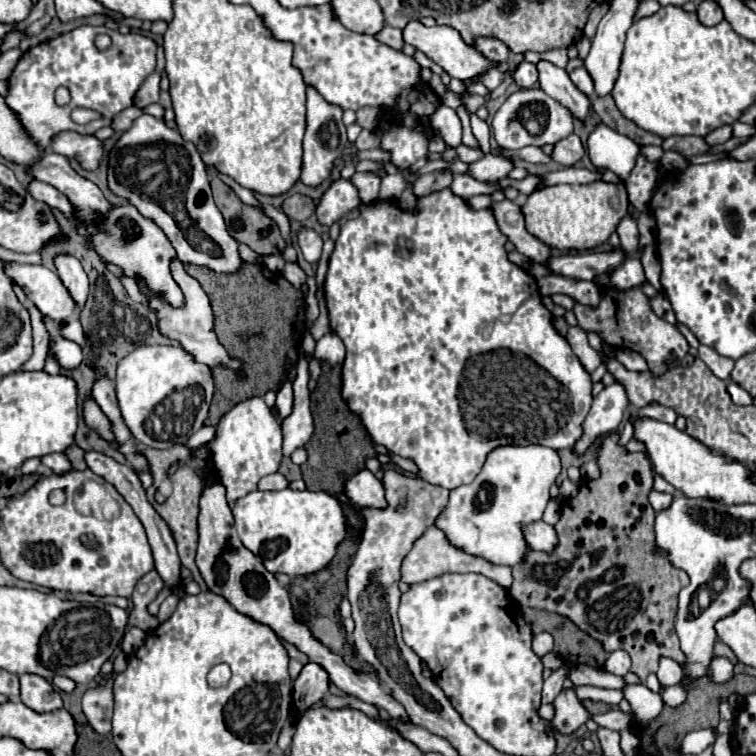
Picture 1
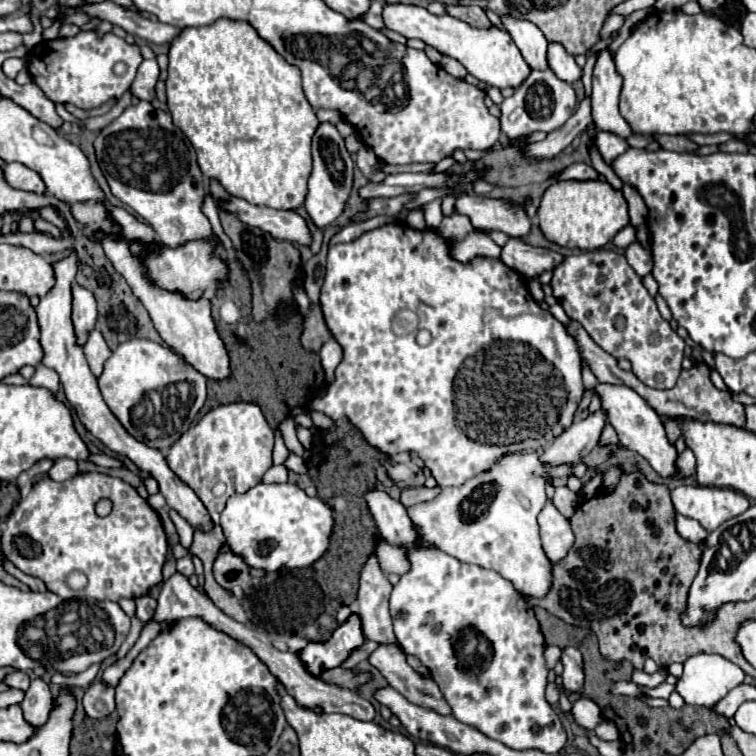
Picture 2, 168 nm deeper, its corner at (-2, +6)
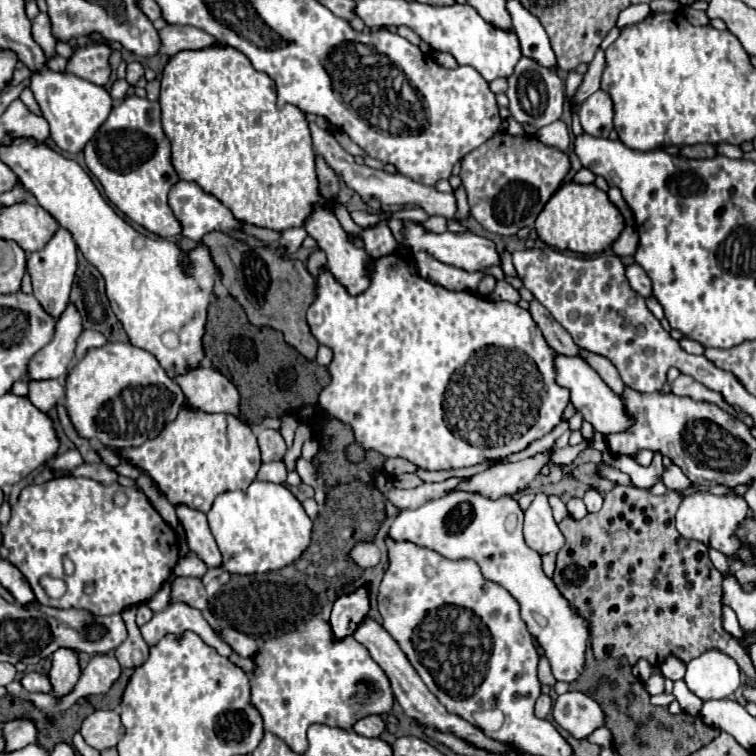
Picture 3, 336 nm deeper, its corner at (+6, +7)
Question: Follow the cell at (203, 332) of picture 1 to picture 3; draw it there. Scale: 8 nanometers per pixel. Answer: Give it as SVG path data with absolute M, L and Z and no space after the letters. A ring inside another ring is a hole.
M189 367L187 373L177 375L175 381L181 385L187 401L207 413L233 413L239 415L239 393L227 377L217 369Z

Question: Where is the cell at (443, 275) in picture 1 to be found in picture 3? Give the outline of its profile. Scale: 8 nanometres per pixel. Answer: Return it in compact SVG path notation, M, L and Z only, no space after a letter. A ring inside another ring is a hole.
M397 249L395 253L381 255L377 259L371 259L367 267L367 275L371 285L359 293L359 295L349 295L339 281L331 275L327 267L321 267L319 277L315 279L315 301L311 303L307 311L307 323L311 327L311 333L321 345L327 345L333 351L333 361L329 365L331 373L331 383L319 393L319 403L317 405L303 405L299 409L299 419L305 421L311 415L315 415L315 409L321 409L335 419L349 423L355 431L355 441L365 449L379 451L385 457L405 457L417 467L423 467L427 471L447 471L447 469L461 469L461 467L473 467L483 463L485 459L495 459L495 457L505 457L509 453L517 453L525 449L531 441L547 435L561 419L563 419L563 409L569 405L569 393L567 389L559 389L555 385L555 349L547 345L547 339L543 333L539 333L539 327L535 325L531 313L515 303L509 301L493 301L489 297L483 297L475 291L451 291L443 285L431 283L429 279L421 277L415 259L407 249Z

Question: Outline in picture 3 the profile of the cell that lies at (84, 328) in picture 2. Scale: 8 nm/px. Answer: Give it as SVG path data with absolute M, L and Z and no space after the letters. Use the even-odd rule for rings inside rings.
M67 305L61 313L55 337L49 345L45 345L31 361L29 361L29 377L31 379L59 379L67 375L67 369L73 363L75 343L83 333L83 317L75 305Z

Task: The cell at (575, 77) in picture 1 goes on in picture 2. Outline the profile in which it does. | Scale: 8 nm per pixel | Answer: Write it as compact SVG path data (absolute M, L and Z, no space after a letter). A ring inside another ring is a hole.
M549 42L549 46L547 46L547 66L555 72L557 78L561 78L569 84L579 80L581 72L583 72L577 66L575 58L571 54L567 54L567 50L557 42Z

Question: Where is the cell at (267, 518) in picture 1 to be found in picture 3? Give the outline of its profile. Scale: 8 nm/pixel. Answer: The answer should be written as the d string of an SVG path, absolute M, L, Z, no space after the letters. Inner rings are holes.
M253 481L241 491L225 491L217 495L207 519L223 555L223 565L213 569L217 571L215 577L223 571L251 575L283 569L301 557L309 547L313 533L313 521L305 513L301 501L285 485L263 481Z

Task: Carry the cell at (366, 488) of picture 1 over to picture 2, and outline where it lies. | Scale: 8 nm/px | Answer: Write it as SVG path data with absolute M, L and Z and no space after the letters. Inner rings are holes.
M371 490L367 494L369 512L383 536L391 546L401 546L407 550L407 560L411 564L409 572L393 586L389 596L389 612L393 618L393 630L403 646L403 650L415 656L431 674L433 682L439 686L453 716L477 728L485 736L503 742L515 750L535 748L547 754L557 754L567 744L567 734L561 726L557 712L545 700L547 668L545 668L545 640L539 630L539 622L531 604L495 570L481 568L477 564L467 564L449 556L437 548L423 546L407 518L407 510L401 502L393 500L385 492ZM467 628L475 628L479 634L467 634ZM463 634L463 636L457 636Z

